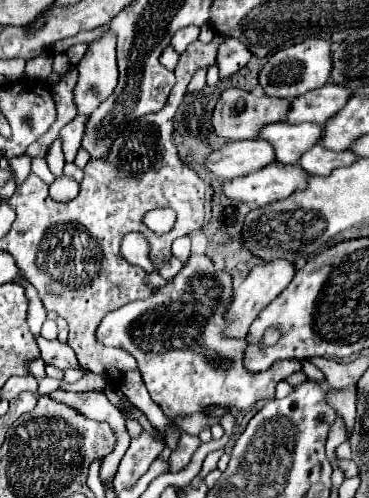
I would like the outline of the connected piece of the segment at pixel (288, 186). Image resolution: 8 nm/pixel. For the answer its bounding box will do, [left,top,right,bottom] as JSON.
[223,162,309,208]

